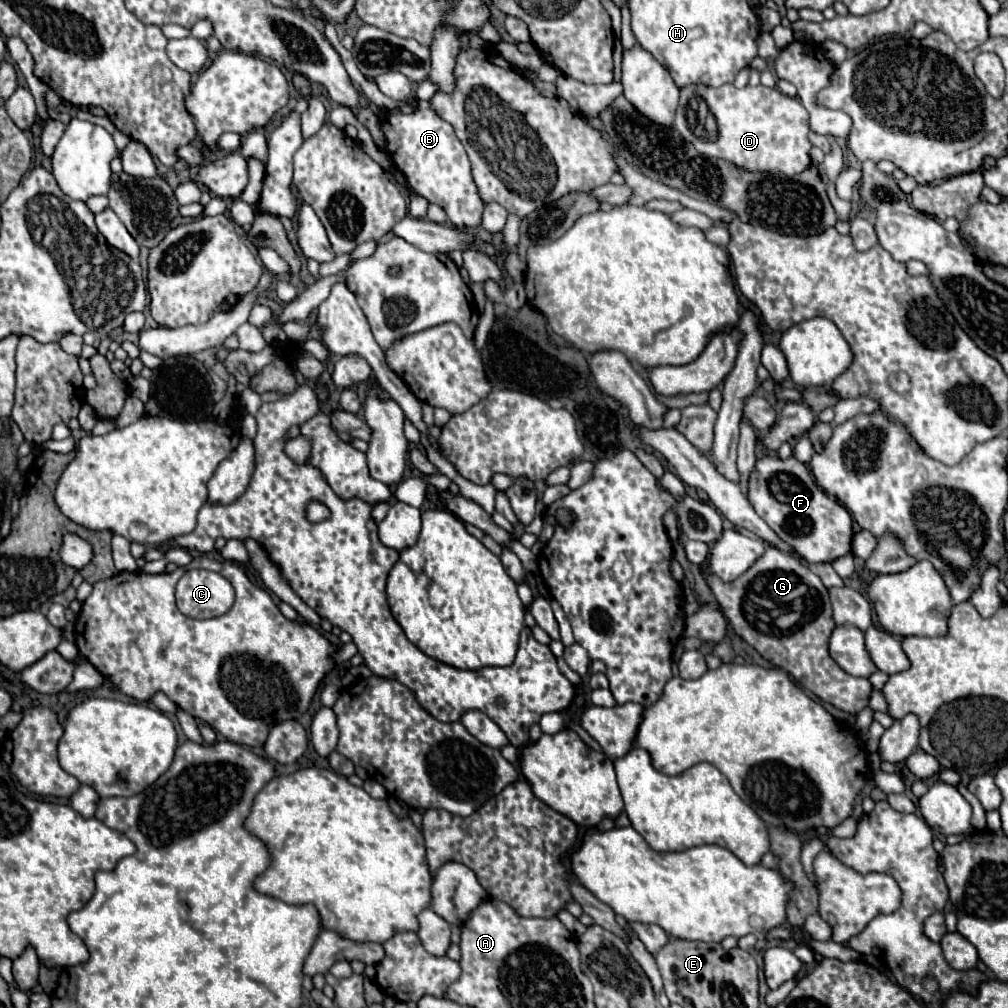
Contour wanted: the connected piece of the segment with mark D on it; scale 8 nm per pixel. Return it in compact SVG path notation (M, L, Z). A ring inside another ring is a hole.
M722 85L722 87L684 87L680 89L680 103L674 119L674 129L696 147L698 153L706 157L718 157L726 159L728 163L746 169L746 171L762 171L770 175L796 175L802 173L806 167L810 167L810 141L808 141L808 111L802 107L800 99L788 97L780 93L776 87L764 87L764 85L746 85L742 89L736 89L734 85Z

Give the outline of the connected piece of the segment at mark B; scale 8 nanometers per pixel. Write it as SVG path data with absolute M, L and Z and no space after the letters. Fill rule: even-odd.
M414 97L408 101L408 105L412 113L404 113L400 109L376 111L386 137L386 153L418 195L440 205L456 227L476 229L482 223L484 201L472 179L466 149L454 135L450 123L444 121L428 101Z

